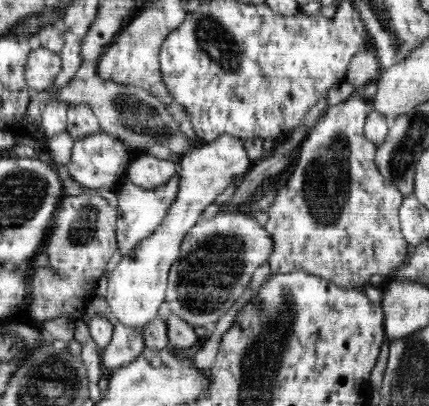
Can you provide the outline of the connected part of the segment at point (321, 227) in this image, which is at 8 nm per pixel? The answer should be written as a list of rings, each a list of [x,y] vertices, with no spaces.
[[[360,89],[355,90],[348,99],[328,107],[299,144],[298,161],[295,162],[293,172],[291,172],[291,175],[287,178],[287,182],[278,189],[273,203],[267,208],[269,219],[267,224],[263,226],[265,230],[269,231],[269,235],[271,235],[271,239],[273,239],[273,252],[271,252],[268,261],[270,263],[271,273],[289,274],[293,271],[303,271],[307,274],[313,274],[325,280],[332,281],[333,284],[341,288],[362,289],[363,286],[369,284],[369,279],[373,274],[379,274],[379,276],[384,278],[391,276],[394,270],[398,266],[401,266],[408,252],[410,252],[411,247],[405,240],[402,230],[400,229],[400,216],[398,215],[398,208],[403,202],[404,195],[397,186],[388,184],[384,176],[379,172],[379,167],[377,167],[374,161],[376,146],[364,135],[365,120],[367,120],[367,114],[369,114],[369,110],[371,110],[372,107],[371,101],[366,100],[361,95]]]

